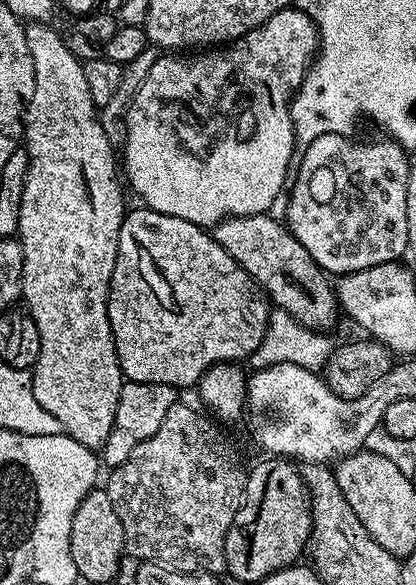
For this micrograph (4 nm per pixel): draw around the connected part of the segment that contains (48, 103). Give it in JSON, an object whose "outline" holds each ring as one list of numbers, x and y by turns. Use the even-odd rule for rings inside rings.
{"outline":[[31,22,25,27,25,42,29,42,29,50,33,58,33,98,27,100,27,107,23,113,22,143,29,158,29,170,25,174,25,194,21,194,21,222,17,239,23,251,23,287,21,300,26,311,30,312,33,322,39,331,41,350,37,354,37,362,31,372,33,398,41,402,45,410,53,414,60,422,62,431,81,442,89,449,95,450,103,445,105,438,109,438,109,430,113,428,113,414,117,410,117,398,123,389,125,377,119,359,115,353,113,330,109,326,109,314,103,316,103,137,105,130,101,126,97,115,97,106,93,102,93,94,89,94,89,85,85,83,83,61,69,50,66,39,51,29,47,22]]}

